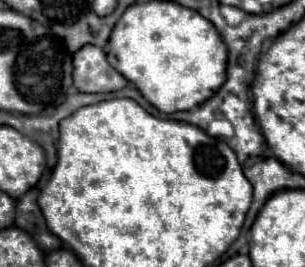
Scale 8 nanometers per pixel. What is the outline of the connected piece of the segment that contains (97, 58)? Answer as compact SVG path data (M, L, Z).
M84 45L78 49L72 57L72 65L74 87L82 93L110 93L126 87L128 83L108 65L104 51L96 45Z

